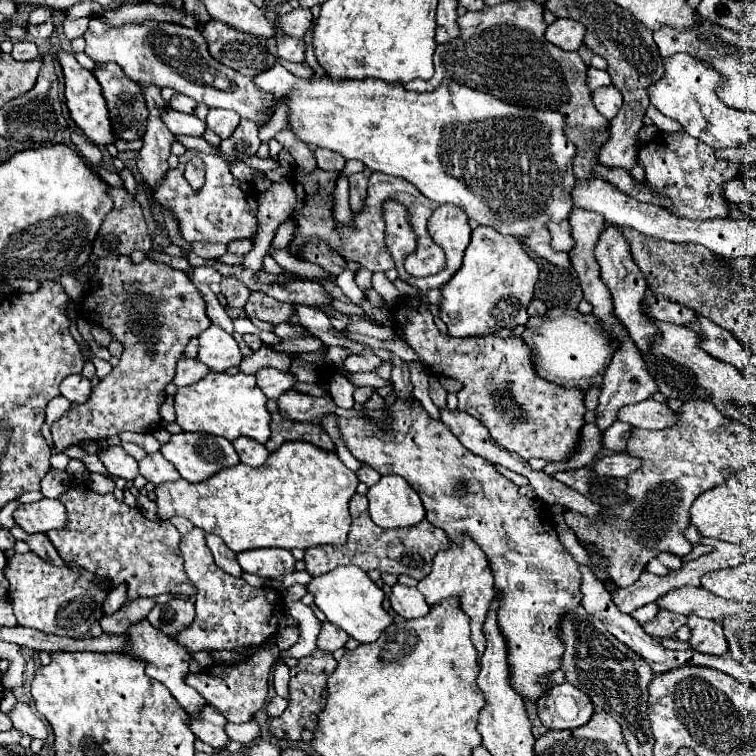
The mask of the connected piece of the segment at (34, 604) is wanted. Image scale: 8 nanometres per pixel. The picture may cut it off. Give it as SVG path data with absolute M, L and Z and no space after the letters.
M34 552L14 554L14 558L8 560L4 574L10 582L8 600L14 606L14 614L20 626L70 638L78 638L90 632L90 626L104 616L102 604L112 590L110 580L98 580L98 576L86 568L76 568L74 564L64 564L58 568Z

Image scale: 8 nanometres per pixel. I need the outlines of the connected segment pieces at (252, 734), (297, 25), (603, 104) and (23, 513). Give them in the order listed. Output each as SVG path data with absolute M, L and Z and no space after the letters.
M250 720L244 724L228 724L228 736L232 736L232 740L248 746L248 744L260 740L260 724L256 720Z
M296 8L284 16L276 16L274 28L282 30L292 38L302 38L310 26L310 20L312 20L312 12L308 8Z
M612 84L598 88L598 90L594 92L594 106L596 106L596 110L598 110L604 118L612 120L612 118L618 114L620 106L622 106L622 96L620 96L618 88L612 86Z
M40 500L32 504L22 504L14 512L14 522L34 534L34 532L48 532L54 528L64 528L68 522L68 512L60 500Z

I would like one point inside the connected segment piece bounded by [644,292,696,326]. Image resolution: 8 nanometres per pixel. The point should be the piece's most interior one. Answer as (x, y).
(660, 308)

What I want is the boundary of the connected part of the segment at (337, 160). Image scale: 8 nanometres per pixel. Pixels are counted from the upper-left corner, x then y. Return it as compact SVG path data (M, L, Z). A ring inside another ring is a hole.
M316 148L314 150L314 158L316 158L316 162L318 162L318 166L322 170L336 170L336 172L340 172L344 168L344 164L346 164L346 160L340 154L328 152L326 148Z

